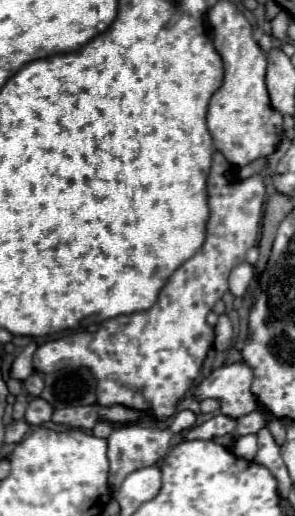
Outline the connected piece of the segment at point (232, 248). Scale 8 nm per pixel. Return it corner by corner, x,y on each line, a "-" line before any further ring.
215,152
213,166
207,180
209,192
209,208
211,218
207,222
207,238
199,252
189,258
181,268
173,272
167,280
167,286
161,290
157,302
147,312
117,316
105,320
97,332
77,332
59,340
45,342
33,354
33,368
41,374
51,374
63,370
65,366
85,366
93,372
99,382
99,406
131,406
131,410
143,410
151,414
155,422
167,422
175,414
175,404
179,398
191,388
193,380
199,376
203,360
207,356
209,346
213,344
213,328
207,326
207,314
213,310
215,302
225,296
229,290
229,274
235,266
245,262
245,254
249,248
257,244
259,236
259,222
263,216
263,200
265,200
265,182
261,174
255,174
247,180
233,180
227,178
227,172
233,166
223,158
223,154

